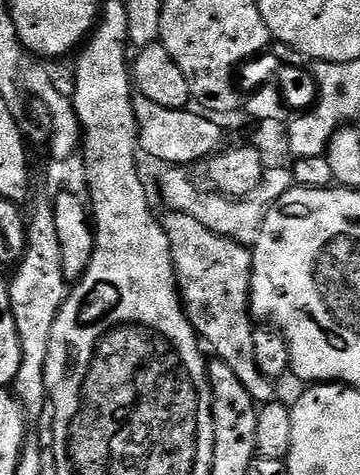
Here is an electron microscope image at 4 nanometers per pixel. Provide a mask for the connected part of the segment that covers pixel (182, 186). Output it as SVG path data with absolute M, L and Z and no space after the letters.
M171 168L166 172L168 174L163 178L163 202L167 205L168 211L193 216L193 220L201 220L205 228L231 238L234 242L240 242L248 248L254 247L255 241L259 239L259 225L265 220L269 207L272 204L278 204L281 196L285 196L285 192L293 186L293 174L290 169L271 170L267 168L263 172L261 193L258 196L236 200L218 192L202 194L198 184L187 175L186 169Z

